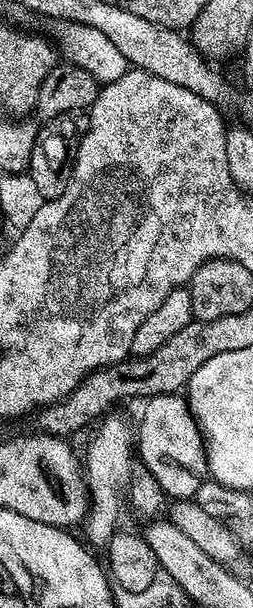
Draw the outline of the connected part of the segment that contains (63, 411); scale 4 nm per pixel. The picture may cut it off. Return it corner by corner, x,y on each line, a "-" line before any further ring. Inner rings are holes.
216,318
216,322
193,319
188,326
184,326
184,330
172,334
172,338
168,338
160,350
147,356
122,358
106,368
91,372
89,376
83,377
80,386
76,386
72,394
37,413
38,424
42,427
39,429
48,436
70,438
73,432
86,427
89,429
99,418
105,417
111,411
110,404
117,400
126,400
129,396
149,398
181,393
190,383
192,374
196,374
196,370
200,370
208,358
216,358
216,354
230,352
236,347
235,341
226,340
226,327
228,321
224,318

